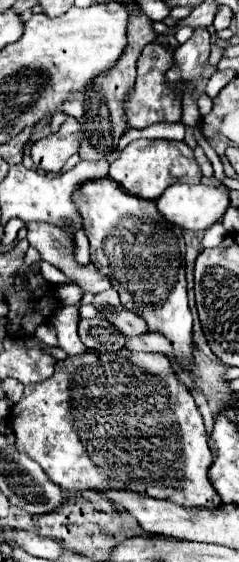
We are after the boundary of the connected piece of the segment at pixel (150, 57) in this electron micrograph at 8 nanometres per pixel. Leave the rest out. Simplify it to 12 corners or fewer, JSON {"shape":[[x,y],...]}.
{"shape":[[151,42],[137,60],[125,122],[181,122],[167,86],[173,48]]}

